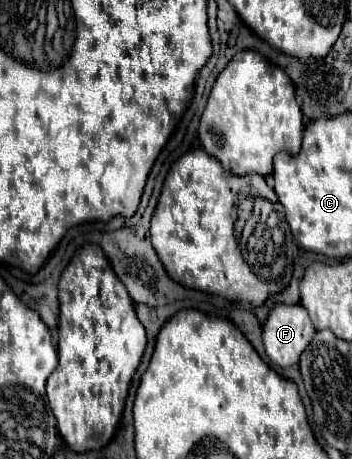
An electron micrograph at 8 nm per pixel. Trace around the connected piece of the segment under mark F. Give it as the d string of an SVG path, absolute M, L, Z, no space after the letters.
M285 303L273 305L263 325L263 345L265 345L269 361L279 367L297 365L299 355L305 351L313 335L315 335L315 327L309 319L309 313L301 305L285 305Z

